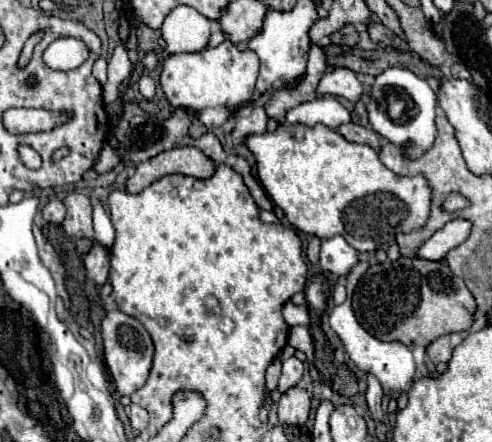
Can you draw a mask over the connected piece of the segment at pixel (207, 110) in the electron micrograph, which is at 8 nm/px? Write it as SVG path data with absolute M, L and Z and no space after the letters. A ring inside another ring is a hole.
M226 39L218 47L206 47L198 53L168 55L162 61L160 87L172 107L192 109L200 113L206 127L218 127L232 117L236 105L250 101L258 79L258 65L256 53Z

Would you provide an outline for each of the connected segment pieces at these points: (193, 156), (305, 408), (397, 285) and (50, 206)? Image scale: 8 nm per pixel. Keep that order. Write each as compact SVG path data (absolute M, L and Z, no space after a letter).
M186 145L158 153L156 157L140 163L136 167L136 173L128 179L126 187L130 193L140 193L142 189L146 189L164 175L180 173L180 175L192 175L196 179L206 179L214 171L216 163L210 157L204 157L204 153L194 145Z
M302 387L288 389L278 401L278 419L286 425L304 425L310 413L310 395Z
M400 257L398 261L370 265L354 291L352 307L360 325L376 339L400 341L408 349L414 349L416 345L428 347L442 335L470 329L476 299L464 279L456 277L446 263Z
M50 199L50 201L44 205L42 213L44 213L44 219L46 219L46 221L60 225L60 223L64 221L66 209L64 209L64 203L62 203L60 199Z

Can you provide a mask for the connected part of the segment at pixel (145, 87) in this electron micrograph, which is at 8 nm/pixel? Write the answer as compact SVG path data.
M142 75L140 81L138 81L138 85L140 85L140 93L142 93L146 99L152 99L152 97L154 97L154 89L156 89L156 85L154 85L152 77Z

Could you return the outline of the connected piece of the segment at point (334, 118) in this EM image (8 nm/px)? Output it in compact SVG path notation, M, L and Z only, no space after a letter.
M324 95L324 99L302 103L294 109L290 109L286 113L286 121L294 123L294 125L302 123L308 127L322 123L330 129L338 129L340 125L350 121L350 111L344 105L340 105L332 95Z

